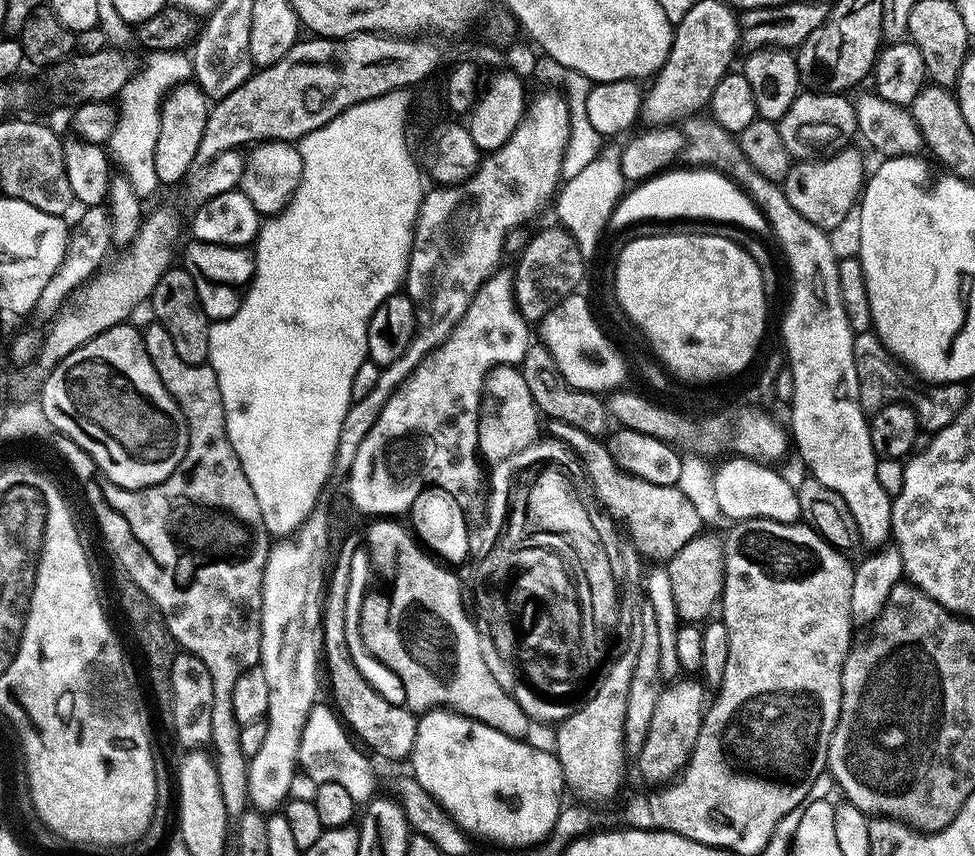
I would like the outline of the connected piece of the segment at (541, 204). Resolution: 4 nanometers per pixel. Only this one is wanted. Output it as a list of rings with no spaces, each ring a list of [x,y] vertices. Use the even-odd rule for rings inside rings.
[[[548,90],[552,92],[540,92],[536,97],[527,101],[524,117],[520,119],[520,124],[514,130],[514,134],[510,134],[510,138],[498,150],[494,150],[488,155],[485,155],[475,172],[471,176],[460,181],[458,184],[450,184],[447,186],[436,186],[425,191],[424,201],[418,210],[418,218],[416,219],[416,229],[412,231],[412,253],[408,255],[408,275],[406,277],[406,294],[412,299],[412,303],[416,306],[416,332],[410,338],[410,346],[406,346],[406,350],[402,350],[402,358],[394,358],[394,362],[383,365],[378,374],[378,383],[375,384],[374,390],[369,390],[363,398],[358,398],[352,401],[352,405],[348,407],[348,413],[342,424],[342,434],[338,436],[338,450],[336,451],[336,461],[339,467],[344,467],[344,470],[351,469],[354,462],[354,454],[358,454],[358,446],[362,446],[362,438],[366,438],[366,434],[370,434],[370,426],[374,426],[374,422],[378,422],[378,414],[382,414],[382,406],[386,406],[388,399],[396,392],[396,387],[400,385],[404,379],[409,376],[412,371],[422,362],[422,358],[426,358],[433,352],[439,344],[444,344],[446,338],[452,333],[454,328],[458,326],[458,322],[466,314],[466,310],[470,306],[472,299],[478,294],[480,287],[486,281],[491,280],[492,276],[501,267],[500,259],[506,256],[506,245],[508,235],[515,230],[527,225],[530,220],[534,219],[544,207],[553,203],[554,197],[557,195],[558,189],[561,187],[562,179],[560,171],[562,170],[563,155],[566,153],[566,146],[571,138],[571,116],[568,109],[568,100],[564,93],[560,90]]]

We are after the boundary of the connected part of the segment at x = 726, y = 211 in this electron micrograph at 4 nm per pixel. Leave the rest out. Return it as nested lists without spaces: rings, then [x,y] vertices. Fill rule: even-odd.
[[[674,168],[637,183],[621,197],[611,214],[609,227],[622,232],[638,221],[696,219],[734,224],[761,238],[771,235],[766,218],[753,200],[728,176],[709,168]]]

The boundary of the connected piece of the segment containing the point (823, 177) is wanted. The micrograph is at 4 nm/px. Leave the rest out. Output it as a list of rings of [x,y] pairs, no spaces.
[[[849,146],[830,156],[793,163],[792,169],[782,181],[782,187],[786,198],[790,198],[790,206],[794,206],[794,210],[798,210],[806,222],[814,222],[814,226],[825,230],[833,230],[851,212],[853,215],[865,183],[864,156],[856,146]]]

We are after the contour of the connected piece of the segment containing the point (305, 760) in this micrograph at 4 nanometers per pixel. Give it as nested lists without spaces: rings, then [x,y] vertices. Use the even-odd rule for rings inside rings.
[[[323,702],[313,704],[307,714],[307,720],[300,732],[297,765],[301,773],[310,776],[316,784],[338,784],[349,791],[350,798],[354,798],[357,804],[367,803],[375,795],[376,788],[376,774],[368,760],[370,758],[349,736],[337,713],[327,703],[325,704]],[[314,730],[318,730],[318,737],[310,738]]]

